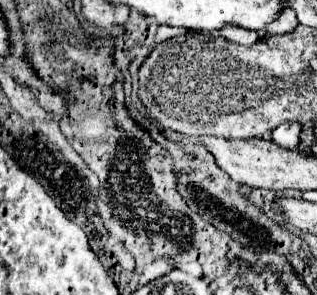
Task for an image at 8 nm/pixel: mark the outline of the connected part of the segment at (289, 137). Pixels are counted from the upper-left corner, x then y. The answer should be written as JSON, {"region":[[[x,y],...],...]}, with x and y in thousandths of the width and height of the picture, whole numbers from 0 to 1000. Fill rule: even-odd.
{"region":[[[899,414],[861,441],[861,481],[880,495],[924,508],[943,495],[943,461],[950,461],[950,420],[943,414]]]}

